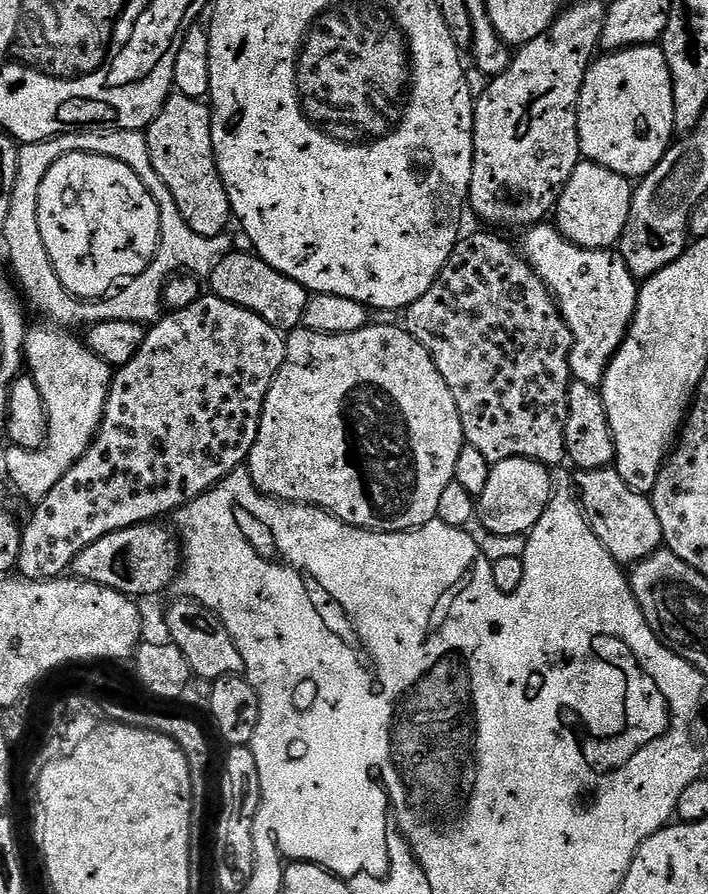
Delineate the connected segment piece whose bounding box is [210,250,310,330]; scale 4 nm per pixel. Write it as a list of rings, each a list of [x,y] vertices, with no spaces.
[[[232,250],[227,256],[220,257],[210,277],[211,291],[226,302],[234,302],[258,314],[266,322],[270,322],[270,326],[281,330],[295,330],[301,327],[310,295],[308,289],[286,278],[251,251],[248,252]]]

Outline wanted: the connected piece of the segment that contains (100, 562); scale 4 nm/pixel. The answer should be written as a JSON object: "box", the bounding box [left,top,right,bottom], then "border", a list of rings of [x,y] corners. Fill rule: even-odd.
{"box":[71,522,182,598],"border":[[[160,522],[135,524],[98,538],[98,542],[86,546],[86,550],[74,558],[71,575],[133,598],[156,596],[163,588],[171,589],[182,567],[182,545],[177,533],[162,525]]]}

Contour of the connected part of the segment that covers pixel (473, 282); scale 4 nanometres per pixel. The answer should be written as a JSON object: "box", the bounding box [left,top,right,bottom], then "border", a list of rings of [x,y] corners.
{"box":[406,232,573,466],"border":[[[476,232],[473,236],[467,236],[457,240],[450,258],[444,269],[438,274],[434,286],[430,286],[430,290],[426,290],[426,294],[422,294],[422,298],[418,298],[418,302],[414,302],[406,309],[408,333],[428,351],[434,366],[438,366],[438,374],[442,374],[446,386],[450,386],[450,394],[454,394],[454,402],[458,406],[465,441],[470,446],[474,446],[474,450],[479,450],[493,464],[502,462],[506,458],[526,458],[549,466],[565,463],[566,438],[564,431],[568,417],[568,387],[573,382],[568,361],[572,349],[572,335],[568,324],[564,321],[564,315],[556,304],[556,297],[548,291],[547,286],[538,278],[536,269],[528,265],[527,260],[517,249],[515,252],[506,241],[499,240],[496,236],[487,236],[484,232]]]}

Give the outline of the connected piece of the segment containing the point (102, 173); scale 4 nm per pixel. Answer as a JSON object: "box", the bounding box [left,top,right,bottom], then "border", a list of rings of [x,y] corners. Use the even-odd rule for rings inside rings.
{"box":[38,152,160,302],"border":[[[75,152],[74,154],[64,155],[58,162],[54,162],[54,166],[47,171],[46,178],[43,179],[39,191],[38,226],[41,227],[42,240],[46,245],[47,254],[50,255],[51,264],[54,266],[59,281],[66,287],[68,293],[76,297],[77,300],[85,302],[95,302],[107,297],[121,282],[127,282],[133,276],[142,274],[146,270],[146,266],[150,266],[150,262],[155,258],[160,245],[160,211],[155,198],[150,194],[150,190],[146,190],[145,184],[134,173],[134,170],[131,170],[125,163],[118,162],[117,159],[106,155],[91,152]]]}

